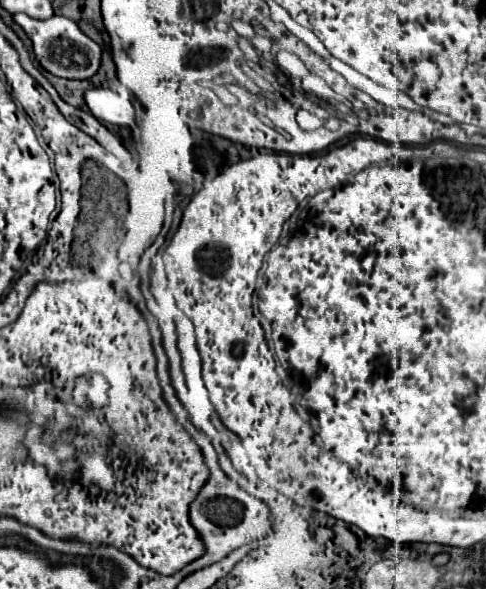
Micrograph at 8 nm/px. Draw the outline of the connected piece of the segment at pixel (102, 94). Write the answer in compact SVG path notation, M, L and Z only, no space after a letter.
M95 87L85 91L85 103L101 123L121 127L133 127L137 123L137 109L127 95L115 93L105 87Z

